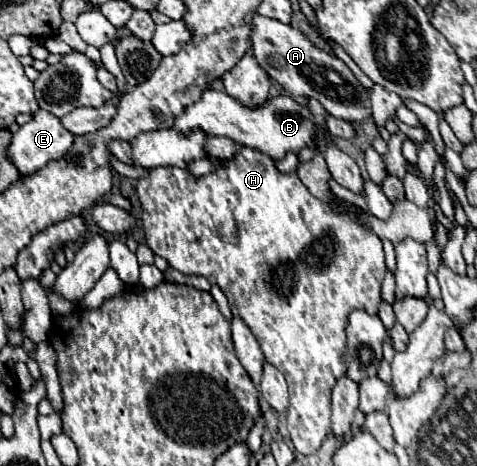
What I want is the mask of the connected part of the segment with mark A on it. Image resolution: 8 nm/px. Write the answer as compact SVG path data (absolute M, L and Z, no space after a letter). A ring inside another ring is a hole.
M259 16L253 18L253 46L251 46L257 62L265 66L265 72L277 80L289 94L293 96L307 96L315 98L323 104L323 108L337 118L363 122L371 116L371 102L369 90L353 76L349 66L337 58L331 50L321 48L319 44L311 42L301 30L293 28L291 24L283 24L275 18Z

